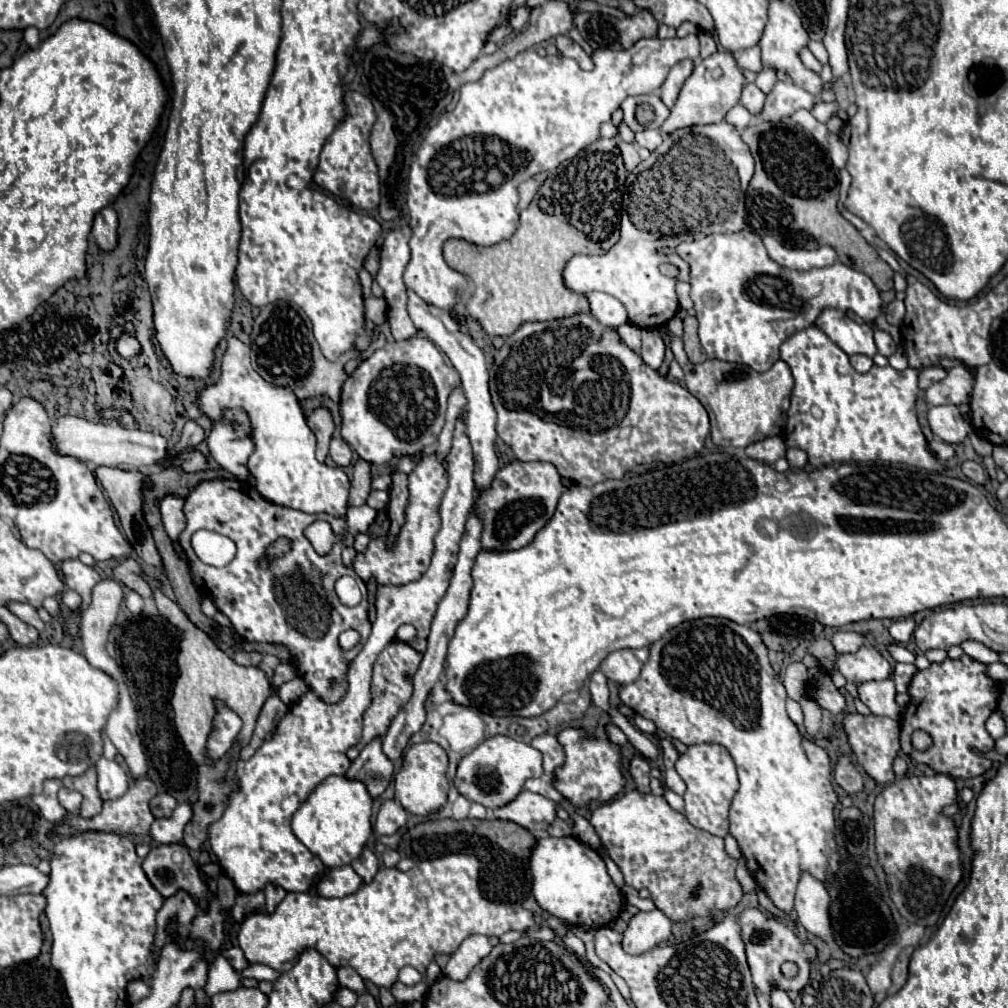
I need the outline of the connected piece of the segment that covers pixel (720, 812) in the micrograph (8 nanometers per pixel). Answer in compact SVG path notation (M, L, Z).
M701 744L701 746L689 746L685 754L679 756L675 762L677 774L683 778L687 784L687 790L683 794L685 800L685 818L695 826L705 832L711 832L715 836L725 838L729 832L729 806L733 800L733 794L737 792L737 772L735 772L735 762L729 756L729 752L723 746L717 744Z

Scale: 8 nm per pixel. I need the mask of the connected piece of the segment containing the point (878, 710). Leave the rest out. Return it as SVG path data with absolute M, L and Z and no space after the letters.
M891 678L881 682L863 682L859 686L859 698L863 704L869 706L869 710L877 716L889 716L893 720L899 720L903 710L895 702L895 682Z

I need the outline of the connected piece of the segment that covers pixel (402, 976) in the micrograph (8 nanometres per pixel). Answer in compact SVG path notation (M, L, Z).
M405 966L401 972L399 972L399 982L405 984L405 986L415 986L423 980L423 976L413 968L413 966Z

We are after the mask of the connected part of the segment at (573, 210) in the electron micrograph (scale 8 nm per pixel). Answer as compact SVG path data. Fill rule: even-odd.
M599 138L581 154L577 154L577 158L563 162L555 172L551 172L529 208L521 210L519 228L511 240L499 242L491 248L475 246L465 240L445 242L443 254L449 268L465 274L475 286L471 296L467 298L467 312L481 324L481 328L489 336L507 338L509 334L517 332L519 326L525 322L559 320L589 310L589 302L583 294L575 294L565 288L563 268L575 254L597 254L599 250L603 250L605 254L619 240L621 196L625 188L625 176L619 176L619 168L623 168L623 160L617 142L613 138Z

